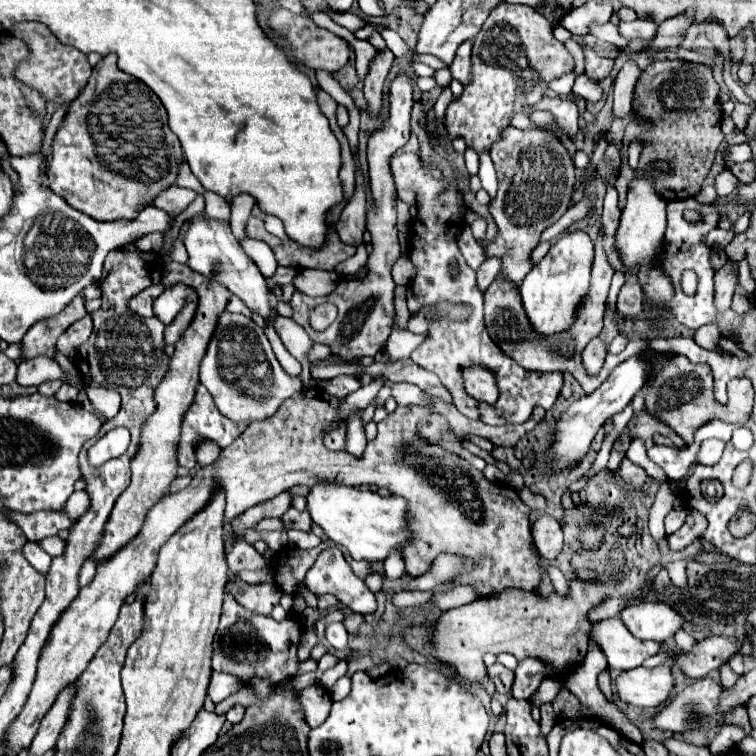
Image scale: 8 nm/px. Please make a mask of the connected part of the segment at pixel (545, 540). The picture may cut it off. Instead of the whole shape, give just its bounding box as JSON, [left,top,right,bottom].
[532,514,564,560]

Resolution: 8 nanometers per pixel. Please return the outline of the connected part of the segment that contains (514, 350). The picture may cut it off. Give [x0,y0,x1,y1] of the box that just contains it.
[484,226,614,394]

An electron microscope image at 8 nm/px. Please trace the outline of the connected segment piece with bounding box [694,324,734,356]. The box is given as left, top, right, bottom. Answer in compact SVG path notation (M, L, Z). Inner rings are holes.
M706 324L706 326L698 328L698 330L696 330L696 336L694 336L696 344L698 344L698 346L702 346L702 348L714 350L714 352L718 352L718 354L734 356L730 350L724 350L724 348L718 344L718 340L720 340L720 338L722 338L722 336L720 336L720 330L718 330L718 326L716 326L716 324Z

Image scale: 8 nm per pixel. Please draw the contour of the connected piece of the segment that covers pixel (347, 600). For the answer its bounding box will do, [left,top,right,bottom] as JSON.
[304,548,376,614]

